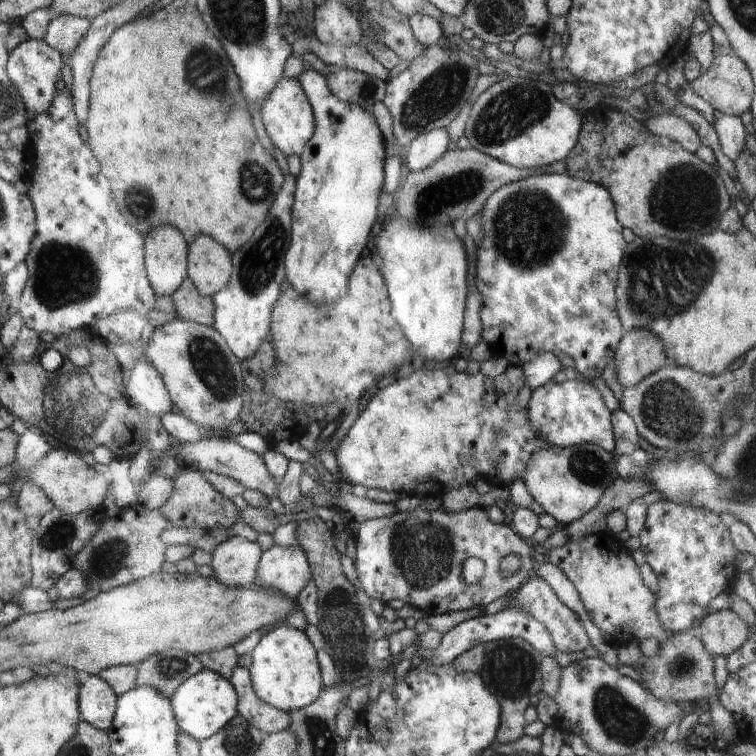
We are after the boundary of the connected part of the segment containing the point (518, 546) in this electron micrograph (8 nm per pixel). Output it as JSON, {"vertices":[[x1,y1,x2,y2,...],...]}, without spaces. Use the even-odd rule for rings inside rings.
{"vertices":[[486,505,468,508,468,510,462,510,462,512,446,512,442,507,432,510,432,512,429,512,428,509,419,507,416,507,414,510,410,510,410,512,396,511,392,516,388,516,388,518,372,518,361,521,354,533,354,541,356,556,354,560,349,563,350,571,353,573,354,579,359,579,360,585,364,588,369,598,372,598,372,600,380,600,380,602,384,602,385,604,391,600,398,599,400,602,403,602,403,604,409,604,420,608,420,610,425,613,425,617,432,616,432,614,462,612,462,610,470,610,470,608,490,608,490,602,494,602,494,600,502,600,502,596,509,597,511,593,518,592,520,587,524,586,525,583,528,583,530,570,532,570,532,558,530,558,530,552,528,552,528,544,526,544,526,542,522,542,520,535,516,534,512,528,504,526,503,522,500,523,490,520,490,511],[508,554,518,554,518,556,522,558,522,568,520,568,516,574,512,574,512,576,504,578,504,576,500,576,500,560,502,560,504,556,508,556],[468,558,478,558,478,560,482,560,482,562,484,562,484,566,486,566,484,576,478,582,474,582,474,584,468,584,468,582,464,580,462,574,463,564,468,560]]}

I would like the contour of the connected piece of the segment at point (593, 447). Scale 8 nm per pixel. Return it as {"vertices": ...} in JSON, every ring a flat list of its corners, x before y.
{"vertices":[[582,443,566,448,547,445,533,457,522,478,545,512,557,520,559,527,565,528,592,511,612,480,619,477,614,459,598,444]]}

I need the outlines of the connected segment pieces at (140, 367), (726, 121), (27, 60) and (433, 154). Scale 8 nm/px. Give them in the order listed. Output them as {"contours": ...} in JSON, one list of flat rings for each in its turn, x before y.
{"contours":[[[145,358,133,368,132,378,127,381,127,390,134,404,143,407,153,415,161,417,176,409,169,388,162,373,153,361]],[[723,115,716,119,713,126,722,152,735,163,746,148,746,132,740,117]],[[29,38,12,51,9,73,14,86,21,91,22,100,25,101,26,125,34,122,38,116,44,115,53,107,57,93,62,88,62,70,66,63,67,57,47,40]],[[437,128,418,135,404,151,405,171,422,172,432,166,448,150,448,144,450,136,446,128]]]}

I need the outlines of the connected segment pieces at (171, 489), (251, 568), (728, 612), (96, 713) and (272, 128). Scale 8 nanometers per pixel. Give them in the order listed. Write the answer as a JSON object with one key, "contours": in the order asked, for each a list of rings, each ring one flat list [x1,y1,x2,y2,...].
{"contours":[[[156,471,150,472,140,487,139,504,150,510,163,508,176,494,176,479]],[[231,536,212,552,210,566,214,578,230,587,248,588,256,580,260,546,244,537]],[[723,609,706,616,699,624,698,632,714,656,727,657,736,648,744,646,748,630,744,621,732,609]],[[91,675,89,680,81,685,82,716,99,729,109,731,115,723,119,697,116,689,107,680,104,680,100,675]],[[290,77,278,83,278,86,268,94,268,98,262,103,260,114,266,134,285,157,300,155,309,140,313,138,314,131,317,130,313,107,309,103,309,97,306,96,305,89,302,88,298,77]]]}

